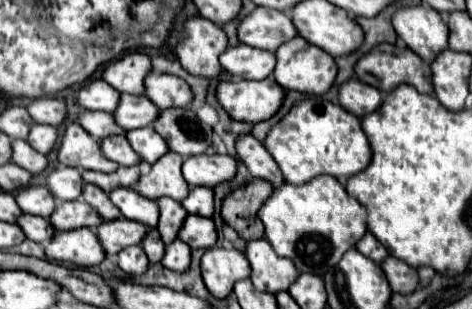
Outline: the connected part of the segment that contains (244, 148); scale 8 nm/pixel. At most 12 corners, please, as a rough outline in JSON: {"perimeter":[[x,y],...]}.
{"perimeter":[[253,135],[237,141],[237,153],[253,177],[285,183],[269,151]]}

